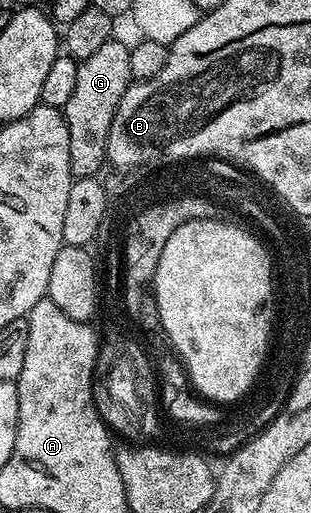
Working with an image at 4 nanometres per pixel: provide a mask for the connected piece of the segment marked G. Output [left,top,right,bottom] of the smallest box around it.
[63,37,133,177]

